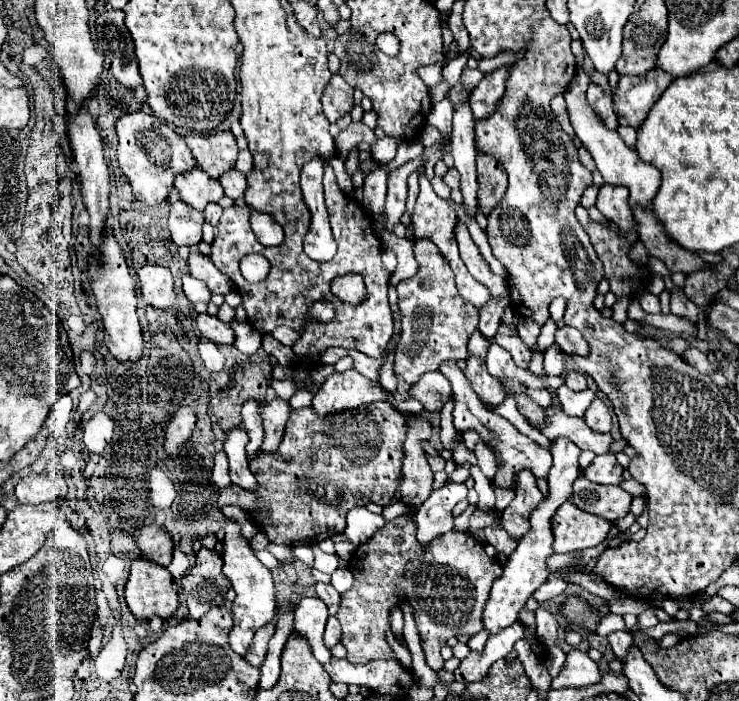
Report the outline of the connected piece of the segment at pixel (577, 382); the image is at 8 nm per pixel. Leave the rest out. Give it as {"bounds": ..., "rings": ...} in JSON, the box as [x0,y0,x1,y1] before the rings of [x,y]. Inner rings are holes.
{"bounds":[566,371,586,391],"rings":[[[568,371],[566,373],[566,385],[572,389],[572,391],[584,391],[586,389],[586,377],[578,371]]]}

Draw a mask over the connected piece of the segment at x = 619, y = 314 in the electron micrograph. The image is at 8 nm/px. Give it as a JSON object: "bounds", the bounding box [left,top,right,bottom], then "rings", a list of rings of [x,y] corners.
{"bounds":[612,297,630,323],"rings":[[[622,297],[622,299],[618,299],[616,303],[614,303],[614,313],[612,313],[612,317],[614,317],[614,321],[620,321],[620,323],[624,323],[626,321],[626,309],[628,309],[628,305],[630,305],[630,297]]]}

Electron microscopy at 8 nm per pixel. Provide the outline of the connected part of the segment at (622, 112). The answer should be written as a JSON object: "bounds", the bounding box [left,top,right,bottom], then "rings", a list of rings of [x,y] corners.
{"bounds":[614,71,672,129],"rings":[[[650,71],[644,77],[620,77],[618,91],[614,97],[614,111],[620,123],[640,129],[648,117],[652,105],[660,99],[664,89],[670,85],[672,77],[664,71]]]}

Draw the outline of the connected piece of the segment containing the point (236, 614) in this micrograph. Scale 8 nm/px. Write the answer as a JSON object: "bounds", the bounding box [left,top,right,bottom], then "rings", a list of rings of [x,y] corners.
{"bounds":[224,521,276,655],"rings":[[[228,521],[226,525],[226,537],[224,537],[224,575],[232,581],[232,587],[236,591],[236,599],[232,603],[232,619],[234,619],[234,627],[230,629],[228,637],[230,637],[230,647],[238,653],[238,655],[246,655],[248,645],[254,637],[254,633],[266,625],[268,621],[272,621],[272,617],[276,615],[276,605],[274,605],[274,583],[272,583],[272,575],[270,571],[256,559],[254,551],[250,549],[248,541],[240,535],[240,529]]]}

